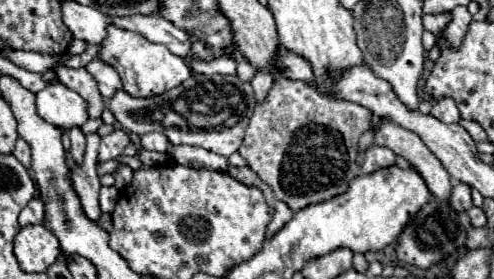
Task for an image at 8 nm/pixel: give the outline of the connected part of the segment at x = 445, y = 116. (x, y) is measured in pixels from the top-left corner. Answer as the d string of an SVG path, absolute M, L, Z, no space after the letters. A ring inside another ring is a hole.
M441 99L441 101L433 103L431 117L439 119L443 123L459 123L459 119L461 119L459 109L457 109L457 105L455 105L453 99Z

